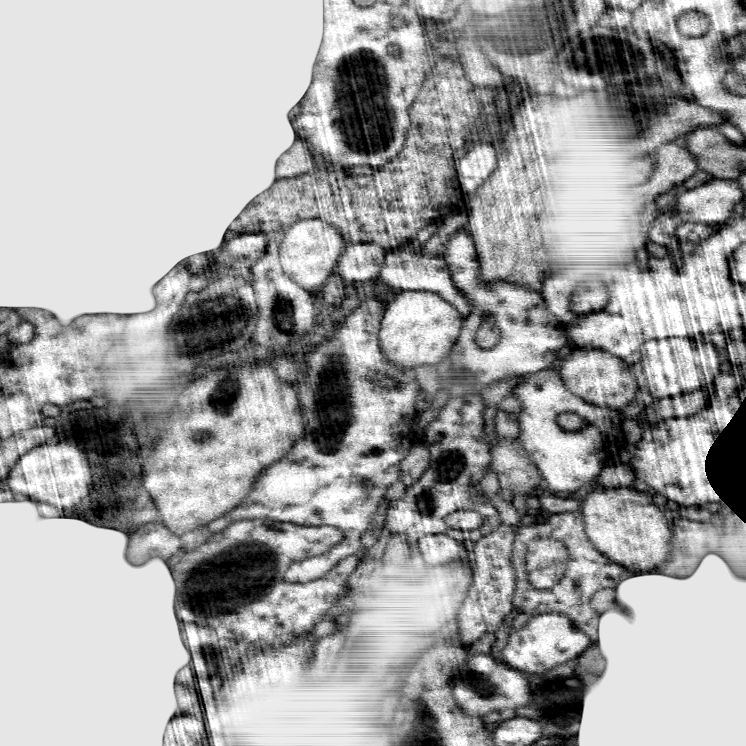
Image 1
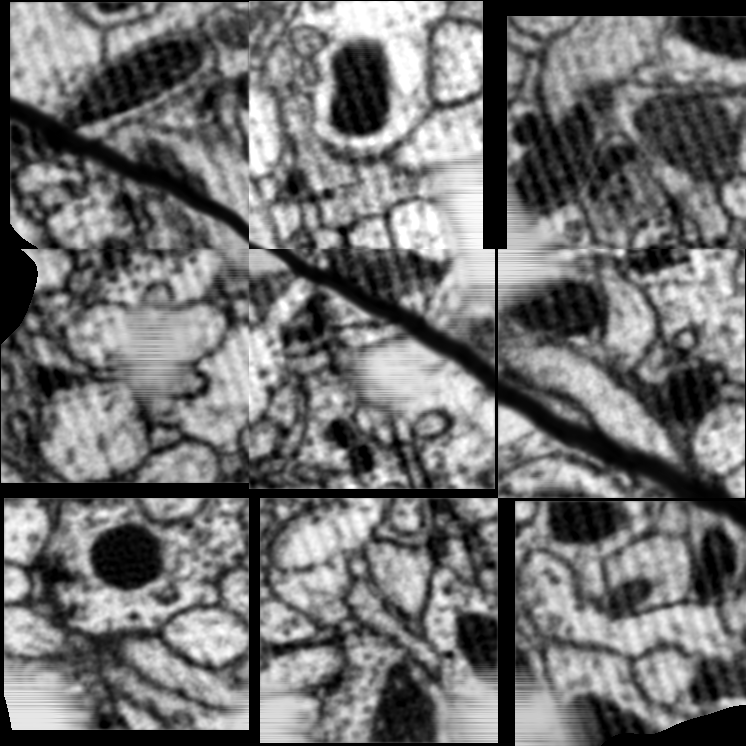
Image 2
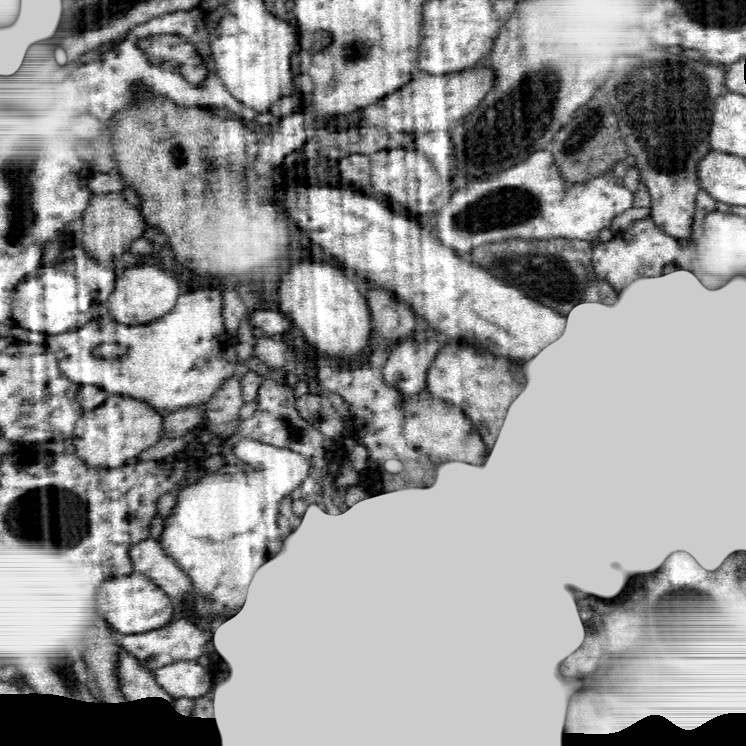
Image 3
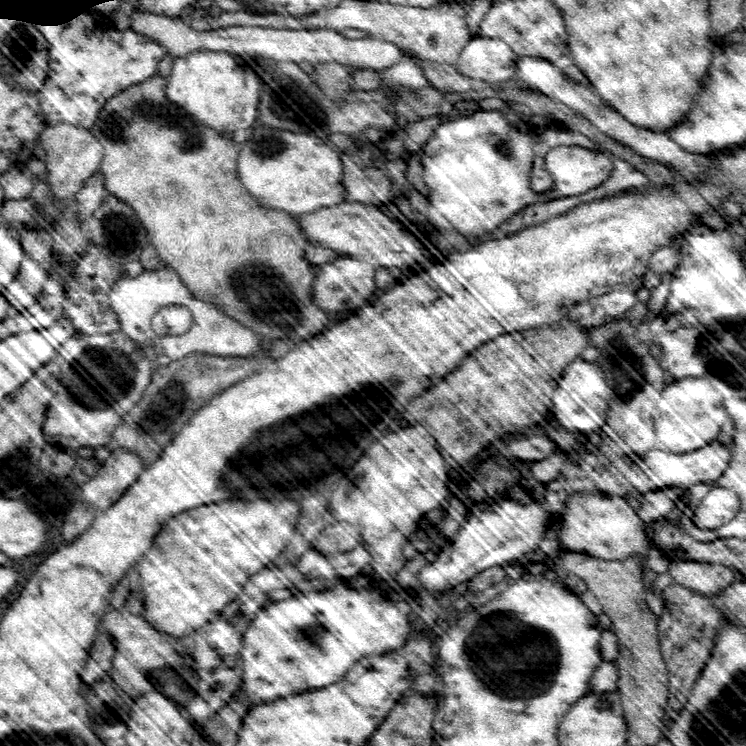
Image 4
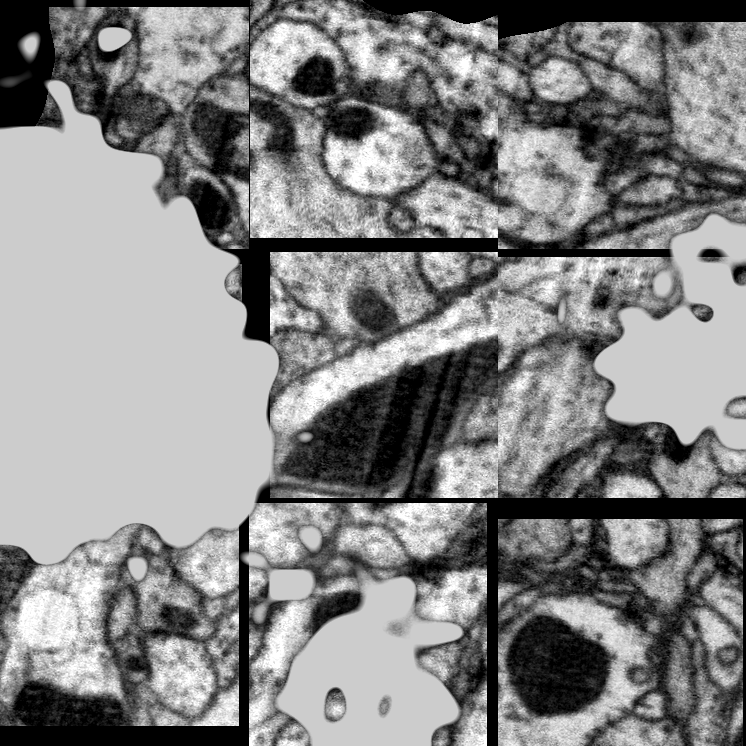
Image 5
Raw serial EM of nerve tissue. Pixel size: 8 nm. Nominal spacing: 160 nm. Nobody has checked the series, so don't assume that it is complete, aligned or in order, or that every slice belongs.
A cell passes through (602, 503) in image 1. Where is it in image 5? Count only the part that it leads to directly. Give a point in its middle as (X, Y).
(637, 534)

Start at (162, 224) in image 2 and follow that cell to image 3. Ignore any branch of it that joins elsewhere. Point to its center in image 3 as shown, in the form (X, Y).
(110, 224)

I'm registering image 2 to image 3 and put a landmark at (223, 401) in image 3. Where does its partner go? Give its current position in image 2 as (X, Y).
(283, 428)

